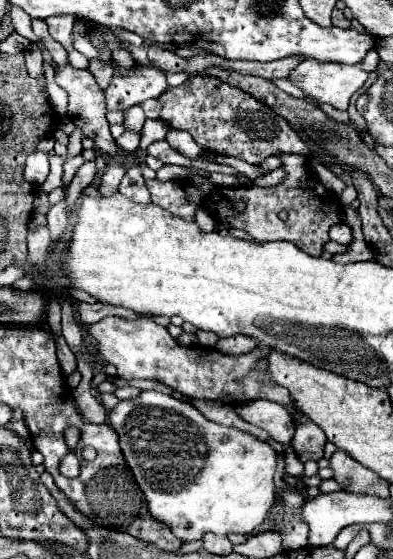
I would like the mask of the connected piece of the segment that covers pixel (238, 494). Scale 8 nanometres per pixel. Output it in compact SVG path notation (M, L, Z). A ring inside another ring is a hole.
M147 390L133 400L121 400L109 414L109 424L119 434L121 450L147 498L151 516L169 524L173 534L183 542L199 540L203 532L253 534L275 504L277 490L273 476L277 468L277 452L249 432L207 420L189 402Z

